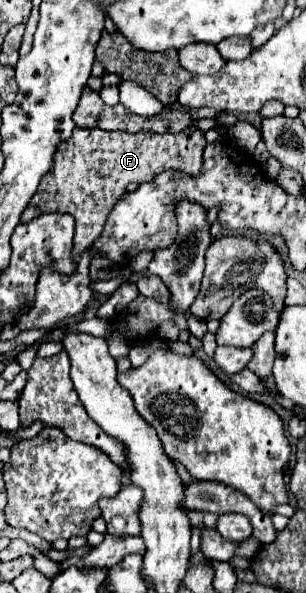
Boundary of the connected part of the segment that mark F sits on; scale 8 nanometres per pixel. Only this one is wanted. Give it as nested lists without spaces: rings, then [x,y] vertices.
[[[74,128],[70,140],[60,144],[54,166],[44,180],[32,204],[22,212],[22,222],[30,222],[44,212],[68,212],[76,218],[76,262],[80,252],[100,238],[108,214],[114,204],[126,194],[130,182],[148,182],[156,174],[178,168],[184,174],[198,176],[202,170],[202,152],[206,146],[204,132],[184,130],[178,134],[154,134],[154,132],[110,132],[102,128]]]

